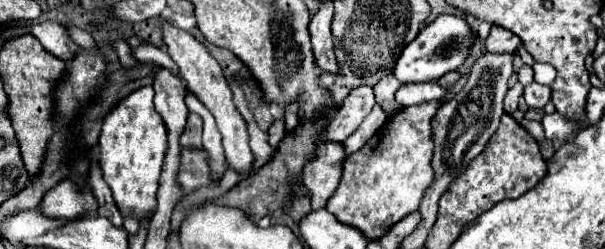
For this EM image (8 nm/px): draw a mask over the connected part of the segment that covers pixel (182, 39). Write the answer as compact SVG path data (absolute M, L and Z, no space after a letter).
M163 23L163 41L167 45L167 53L171 55L171 59L177 63L179 71L181 71L181 79L187 83L187 89L213 113L213 117L217 119L217 129L223 135L223 149L225 149L225 157L231 169L239 171L239 173L251 173L251 165L253 165L253 153L249 147L249 135L247 135L247 123L241 117L241 113L237 111L235 103L233 103L233 95L231 89L227 85L227 79L223 77L223 71L219 67L219 63L209 55L209 51L205 49L203 43L199 43L191 33L181 31L175 25Z

